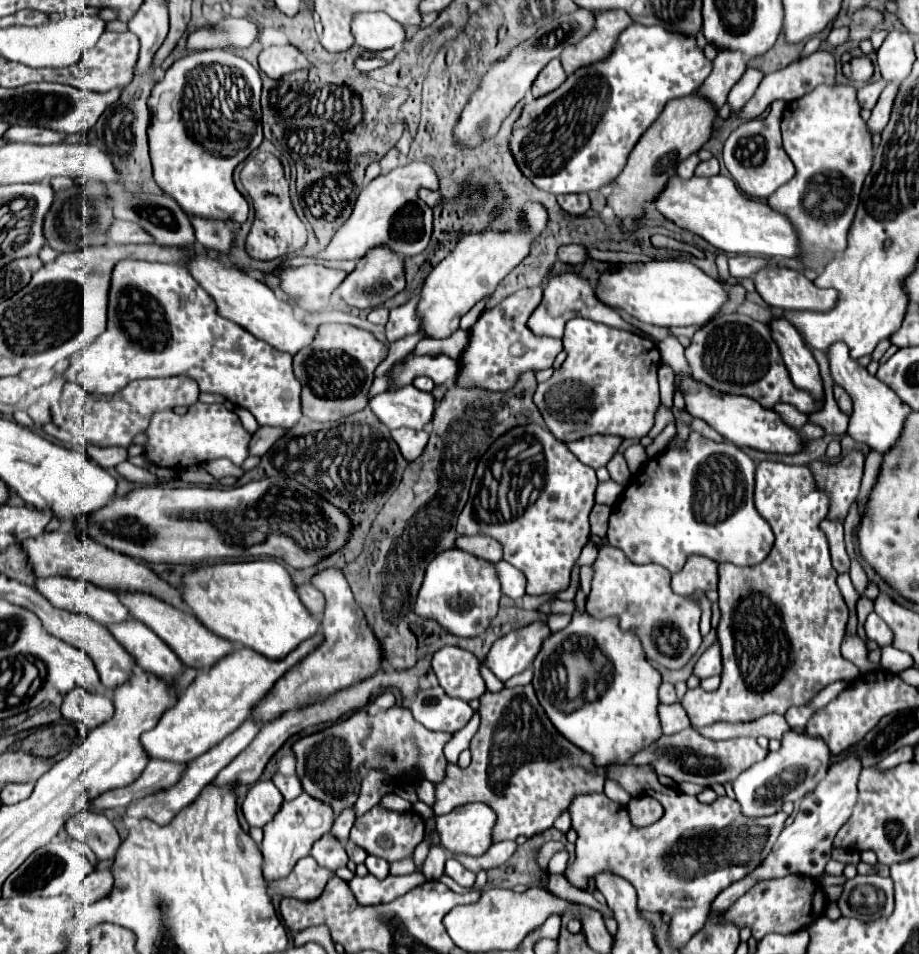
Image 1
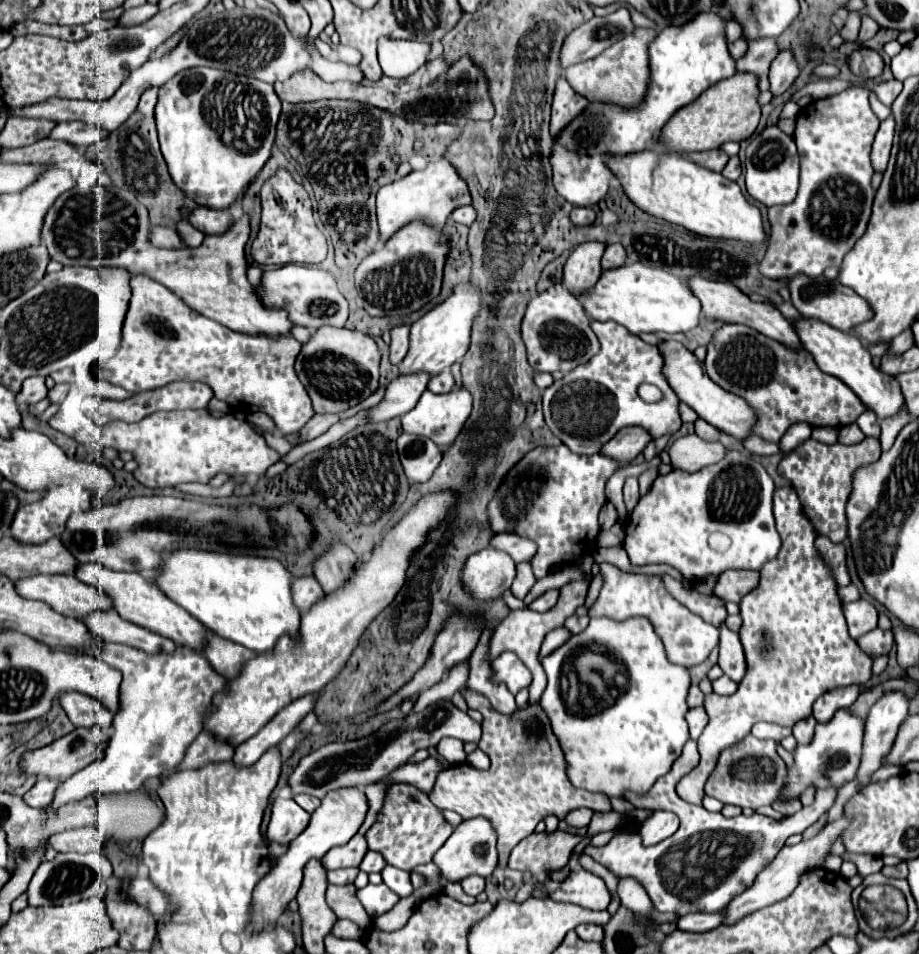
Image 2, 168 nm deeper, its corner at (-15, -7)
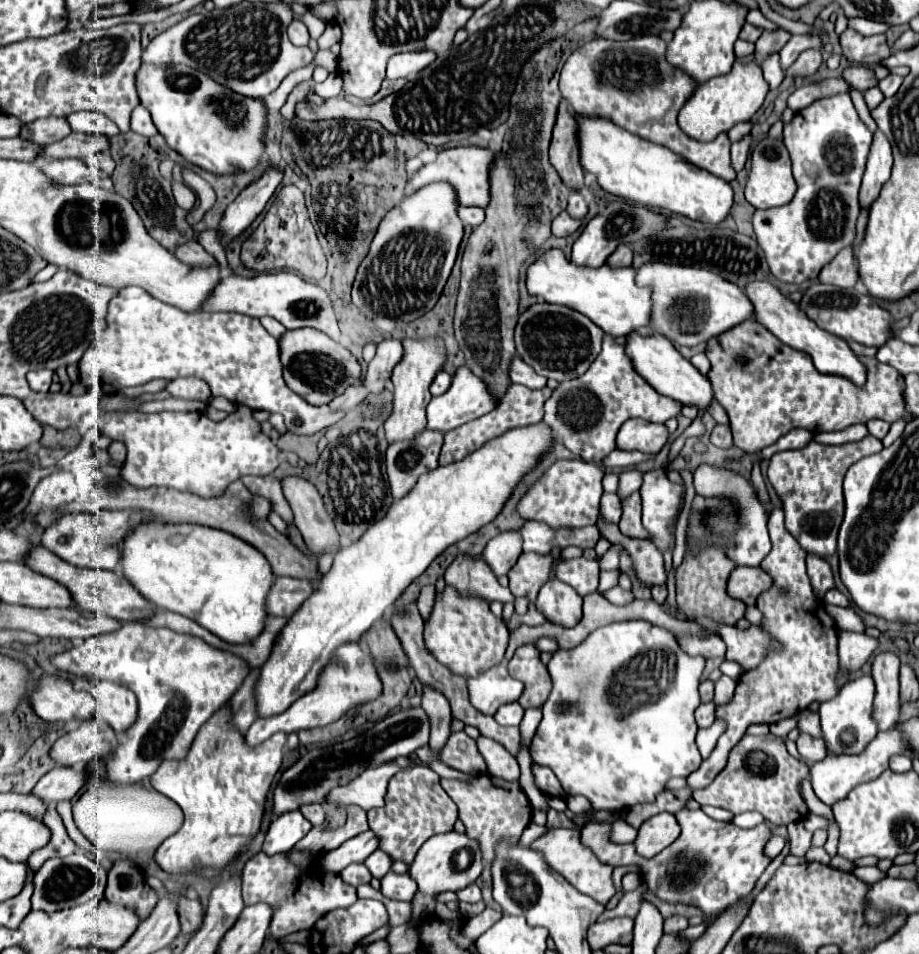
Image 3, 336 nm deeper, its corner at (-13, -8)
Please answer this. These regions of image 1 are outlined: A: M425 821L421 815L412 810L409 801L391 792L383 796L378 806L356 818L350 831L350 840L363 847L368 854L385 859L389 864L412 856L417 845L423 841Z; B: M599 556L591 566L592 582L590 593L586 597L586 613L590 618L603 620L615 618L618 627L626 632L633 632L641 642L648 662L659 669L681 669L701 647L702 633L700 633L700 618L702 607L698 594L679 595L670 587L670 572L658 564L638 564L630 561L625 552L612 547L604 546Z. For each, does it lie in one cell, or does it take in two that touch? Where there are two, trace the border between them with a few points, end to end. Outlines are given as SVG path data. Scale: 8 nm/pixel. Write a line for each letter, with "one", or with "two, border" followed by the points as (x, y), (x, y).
A: two, border (378, 806), (400, 812), (411, 810)
B: one

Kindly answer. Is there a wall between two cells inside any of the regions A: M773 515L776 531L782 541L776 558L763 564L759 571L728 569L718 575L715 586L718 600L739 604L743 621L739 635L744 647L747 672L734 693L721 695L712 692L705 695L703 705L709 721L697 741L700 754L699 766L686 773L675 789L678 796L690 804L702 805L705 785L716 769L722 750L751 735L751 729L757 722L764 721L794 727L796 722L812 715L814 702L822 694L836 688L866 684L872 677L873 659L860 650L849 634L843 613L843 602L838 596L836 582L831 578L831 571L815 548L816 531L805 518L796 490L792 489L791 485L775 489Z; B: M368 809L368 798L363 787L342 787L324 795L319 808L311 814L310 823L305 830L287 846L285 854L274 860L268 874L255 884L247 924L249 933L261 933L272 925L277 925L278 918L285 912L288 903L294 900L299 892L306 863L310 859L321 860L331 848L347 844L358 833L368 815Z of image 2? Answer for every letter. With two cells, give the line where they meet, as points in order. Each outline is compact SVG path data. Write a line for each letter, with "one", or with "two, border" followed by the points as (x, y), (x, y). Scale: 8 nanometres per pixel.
A: two, border (759, 571), (760, 578), (758, 584), (739, 602), (739, 605)
B: one

